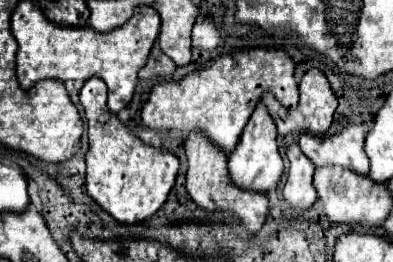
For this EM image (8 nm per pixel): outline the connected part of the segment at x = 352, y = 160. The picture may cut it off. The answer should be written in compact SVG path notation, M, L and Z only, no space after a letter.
M358 124L358 126L346 126L334 136L302 134L298 144L304 156L308 156L308 160L316 168L324 164L332 164L332 166L352 168L354 172L368 176L370 160L364 152L366 134L368 134L368 126Z

